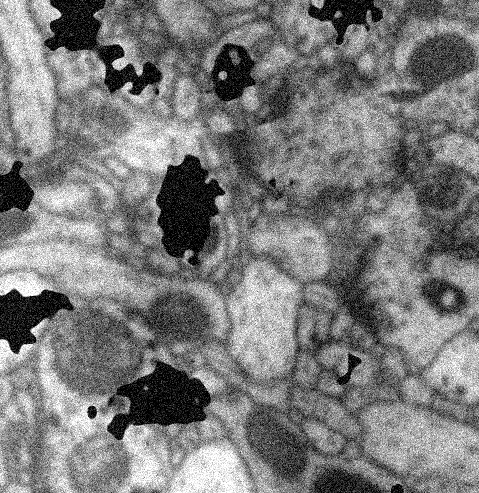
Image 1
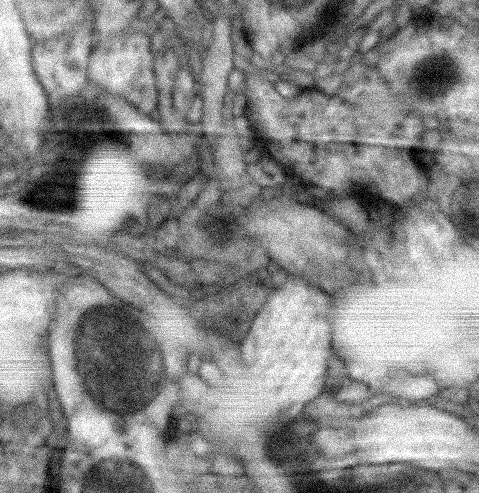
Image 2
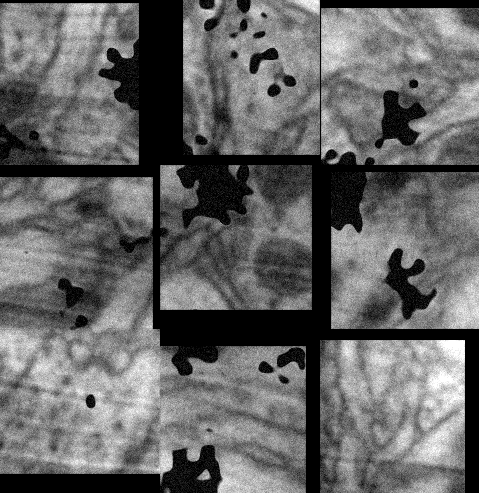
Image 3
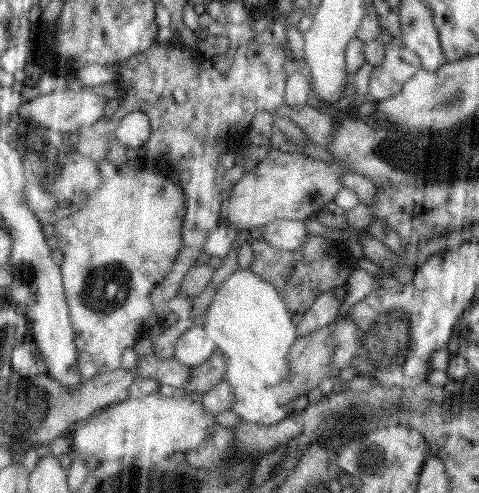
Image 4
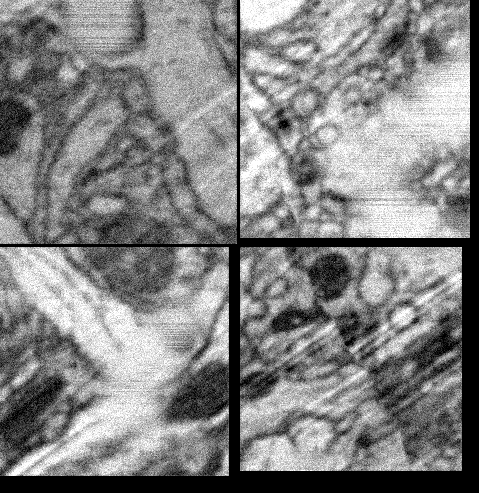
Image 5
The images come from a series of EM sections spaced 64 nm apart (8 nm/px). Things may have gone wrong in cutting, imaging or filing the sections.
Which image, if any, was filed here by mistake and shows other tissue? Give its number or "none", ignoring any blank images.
5

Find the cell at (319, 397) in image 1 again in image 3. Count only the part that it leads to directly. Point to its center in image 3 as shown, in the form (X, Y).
(84, 234)

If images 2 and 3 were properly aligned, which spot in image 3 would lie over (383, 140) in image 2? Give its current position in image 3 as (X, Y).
(27, 433)

